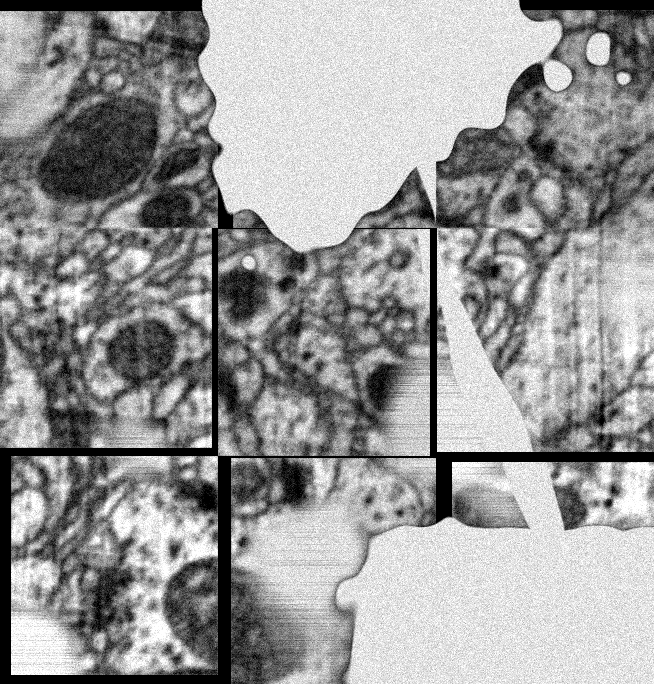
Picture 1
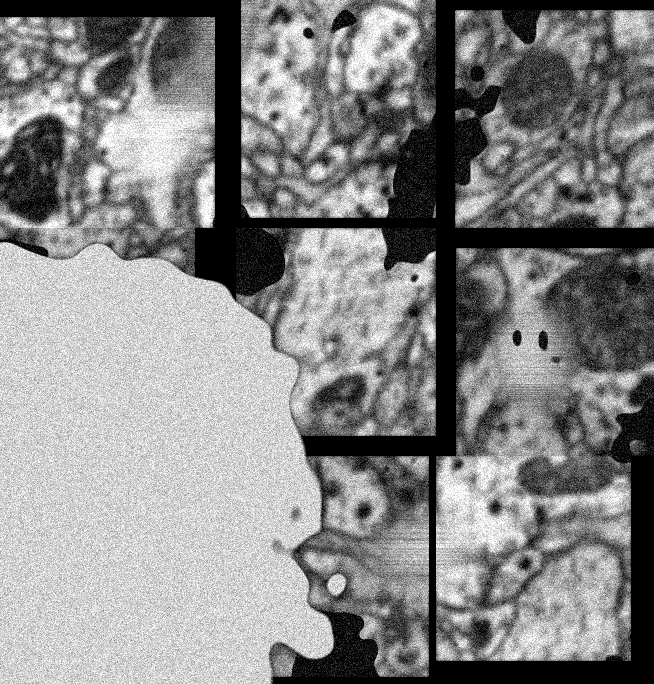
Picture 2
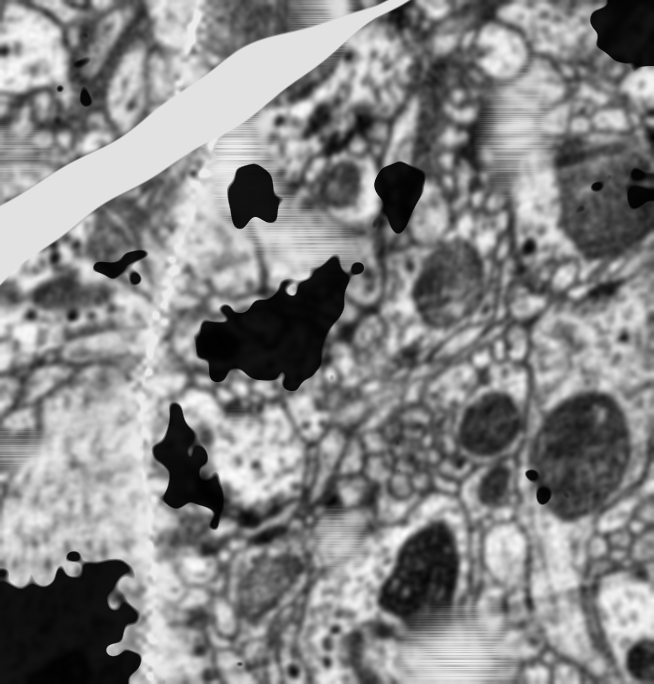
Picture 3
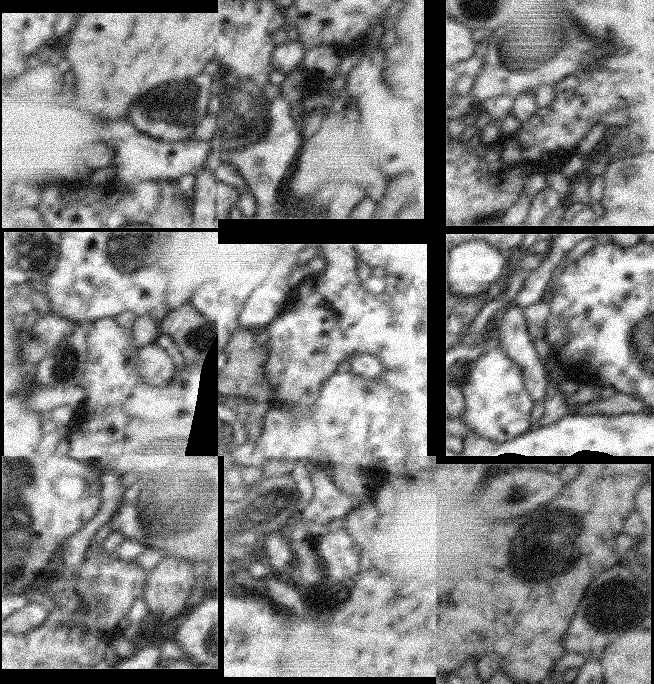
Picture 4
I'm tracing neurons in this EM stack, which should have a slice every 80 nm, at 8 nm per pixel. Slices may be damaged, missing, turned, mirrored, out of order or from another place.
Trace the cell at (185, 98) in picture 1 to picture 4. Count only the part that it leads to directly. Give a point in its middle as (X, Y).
(453, 39)

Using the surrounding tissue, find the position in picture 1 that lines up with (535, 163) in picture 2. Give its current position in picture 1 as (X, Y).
(165, 279)

